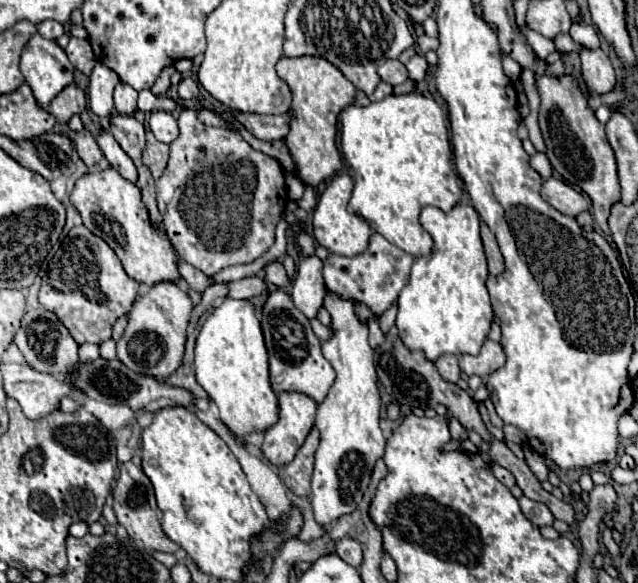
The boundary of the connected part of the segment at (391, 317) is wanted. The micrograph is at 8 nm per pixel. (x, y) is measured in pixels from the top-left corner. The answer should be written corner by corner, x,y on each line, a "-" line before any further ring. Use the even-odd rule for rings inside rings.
397,301
387,309
387,311
383,311
381,315
379,315
379,323
381,323
381,329
383,329
383,333
387,333
389,329
391,329
391,325
395,323
395,317
397,317

